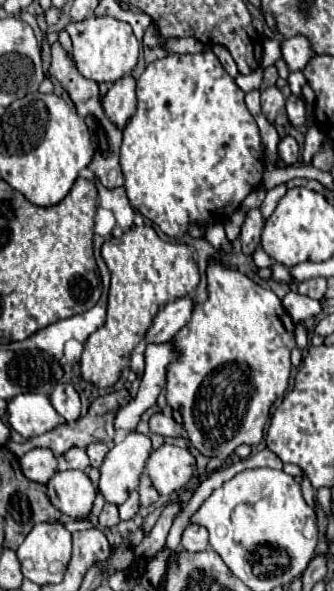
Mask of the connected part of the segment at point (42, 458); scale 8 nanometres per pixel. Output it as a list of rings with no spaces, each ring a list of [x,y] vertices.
[[[34,448],[20,458],[20,468],[28,480],[46,484],[56,472],[56,458],[48,448]]]

